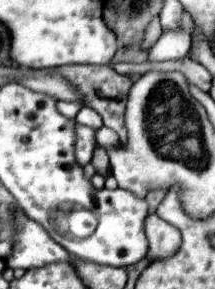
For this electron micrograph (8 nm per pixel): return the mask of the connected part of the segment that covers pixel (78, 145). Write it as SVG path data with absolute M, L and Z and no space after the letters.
M77 124L75 126L75 160L85 166L93 156L93 146L95 146L95 130Z

